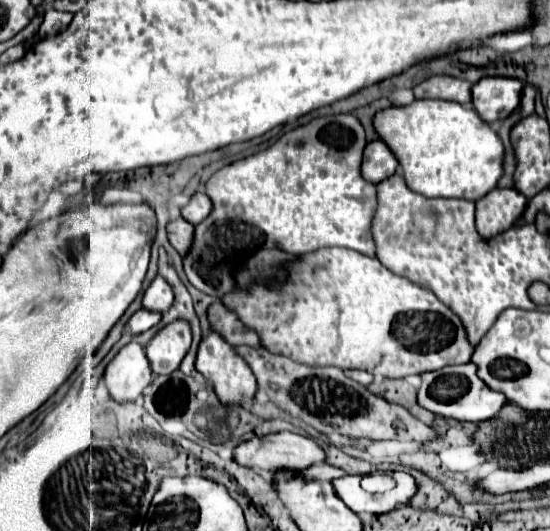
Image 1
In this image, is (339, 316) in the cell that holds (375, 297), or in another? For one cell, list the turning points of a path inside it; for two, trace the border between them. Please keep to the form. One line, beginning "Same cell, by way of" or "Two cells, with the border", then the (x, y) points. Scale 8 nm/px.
Same cell, by way of (356, 310)

